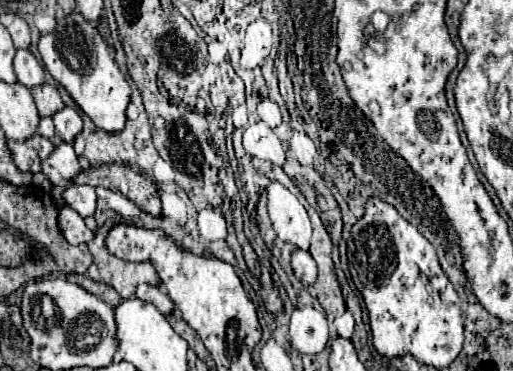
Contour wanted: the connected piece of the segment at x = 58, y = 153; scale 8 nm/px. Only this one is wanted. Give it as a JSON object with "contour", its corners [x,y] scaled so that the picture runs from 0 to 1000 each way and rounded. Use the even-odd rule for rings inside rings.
{"contour":[[[113,383],[105,394],[101,415],[82,431],[82,464],[105,496],[101,528],[109,539],[109,550],[121,555],[121,518],[136,501],[140,474],[148,474],[156,464],[156,437],[152,437],[152,420],[144,415],[140,388]]]}

